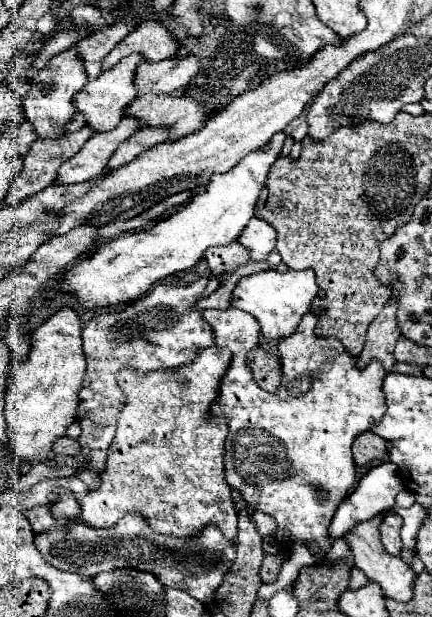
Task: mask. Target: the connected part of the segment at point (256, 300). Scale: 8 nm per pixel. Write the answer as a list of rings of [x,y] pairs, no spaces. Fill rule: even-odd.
[[[267,270],[267,272],[243,276],[233,290],[231,306],[245,310],[253,318],[257,318],[259,332],[267,340],[281,340],[295,332],[303,314],[311,312],[311,304],[317,298],[317,292],[319,292],[319,286],[317,286],[313,270],[297,270],[297,272],[295,270],[287,270],[287,272]]]

